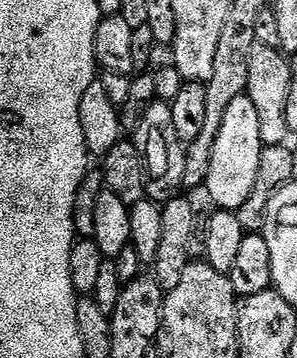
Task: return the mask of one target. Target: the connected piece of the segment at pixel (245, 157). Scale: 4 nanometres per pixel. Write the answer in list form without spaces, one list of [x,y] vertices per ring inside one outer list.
[[[247,95],[232,100],[222,115],[222,127],[218,127],[218,139],[214,139],[214,151],[210,151],[210,171],[203,184],[216,209],[235,211],[250,199],[250,191],[254,191],[254,182],[258,180],[258,163],[264,146],[254,103],[250,103]]]

